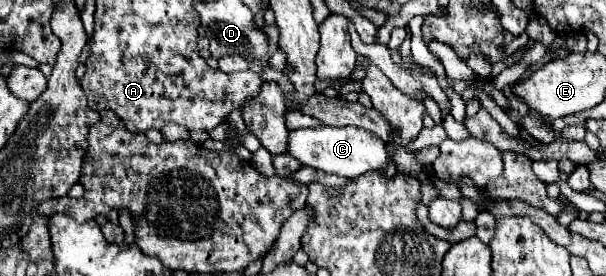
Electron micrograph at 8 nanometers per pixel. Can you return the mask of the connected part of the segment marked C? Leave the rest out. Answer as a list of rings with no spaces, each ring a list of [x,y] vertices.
[[[311,127],[311,129],[295,129],[289,131],[287,153],[295,157],[299,163],[321,169],[325,173],[343,175],[343,177],[361,177],[369,171],[379,171],[387,165],[389,155],[385,151],[385,143],[369,131],[361,131],[357,127]]]

